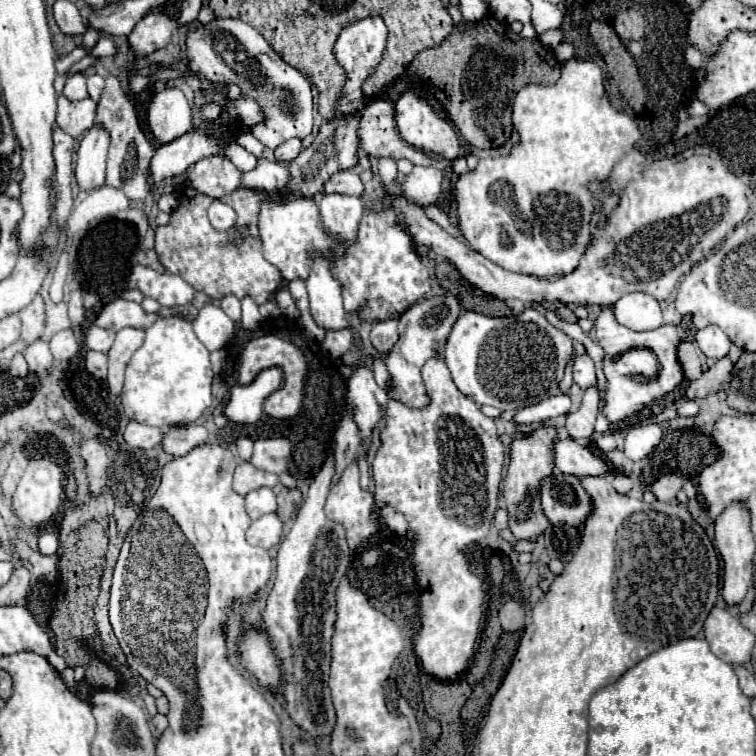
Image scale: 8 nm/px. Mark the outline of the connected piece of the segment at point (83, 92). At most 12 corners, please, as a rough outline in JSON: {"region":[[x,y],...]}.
{"region":[[69,77],[63,95],[71,101],[87,98],[86,77]]}

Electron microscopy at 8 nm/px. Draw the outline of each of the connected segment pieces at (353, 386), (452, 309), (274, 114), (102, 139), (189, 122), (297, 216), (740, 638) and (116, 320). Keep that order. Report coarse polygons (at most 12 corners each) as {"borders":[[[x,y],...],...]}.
{"borders":[[[367,365],[353,367],[347,399],[363,439],[385,415],[387,391]],[[457,297],[419,301],[399,317],[389,397],[429,403],[419,369],[443,349]],[[241,19],[187,31],[189,69],[265,109],[269,149],[305,139],[311,83]],[[91,127],[77,151],[79,191],[105,183],[109,133]],[[181,89],[159,91],[147,111],[161,143],[193,129]],[[263,201],[263,253],[281,275],[305,279],[311,253],[333,259],[317,205]],[[725,607],[705,619],[711,651],[729,665],[751,659],[755,637]],[[115,299],[95,317],[95,325],[119,331],[151,327],[159,317],[139,303]]]}

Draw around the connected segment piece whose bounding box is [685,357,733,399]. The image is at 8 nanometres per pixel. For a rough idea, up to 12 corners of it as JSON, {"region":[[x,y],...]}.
{"region":[[719,359],[689,383],[685,397],[697,399],[727,389],[733,361]]}

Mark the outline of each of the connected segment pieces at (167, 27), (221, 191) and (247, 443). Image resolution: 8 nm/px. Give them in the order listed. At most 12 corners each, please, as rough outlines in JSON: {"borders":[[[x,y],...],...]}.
{"borders":[[[147,13],[131,31],[135,55],[169,45],[175,25],[165,13]],[[223,155],[203,157],[191,187],[225,197],[241,185],[241,171]],[[249,437],[235,441],[239,457],[249,461],[253,441]]]}

